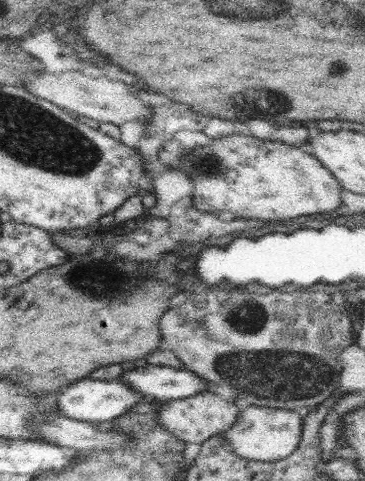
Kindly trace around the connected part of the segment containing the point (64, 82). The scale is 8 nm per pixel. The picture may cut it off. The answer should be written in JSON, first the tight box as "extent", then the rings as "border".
{"extent":[24,71,151,126],"border":[[[41,71],[24,84],[24,89],[31,94],[53,102],[53,104],[65,108],[67,112],[96,120],[98,123],[111,123],[117,126],[131,120],[149,120],[149,116],[151,116],[149,106],[145,106],[135,96],[133,88],[135,86],[127,86],[123,82],[113,82],[109,78],[89,78],[81,72],[51,74]]]}

